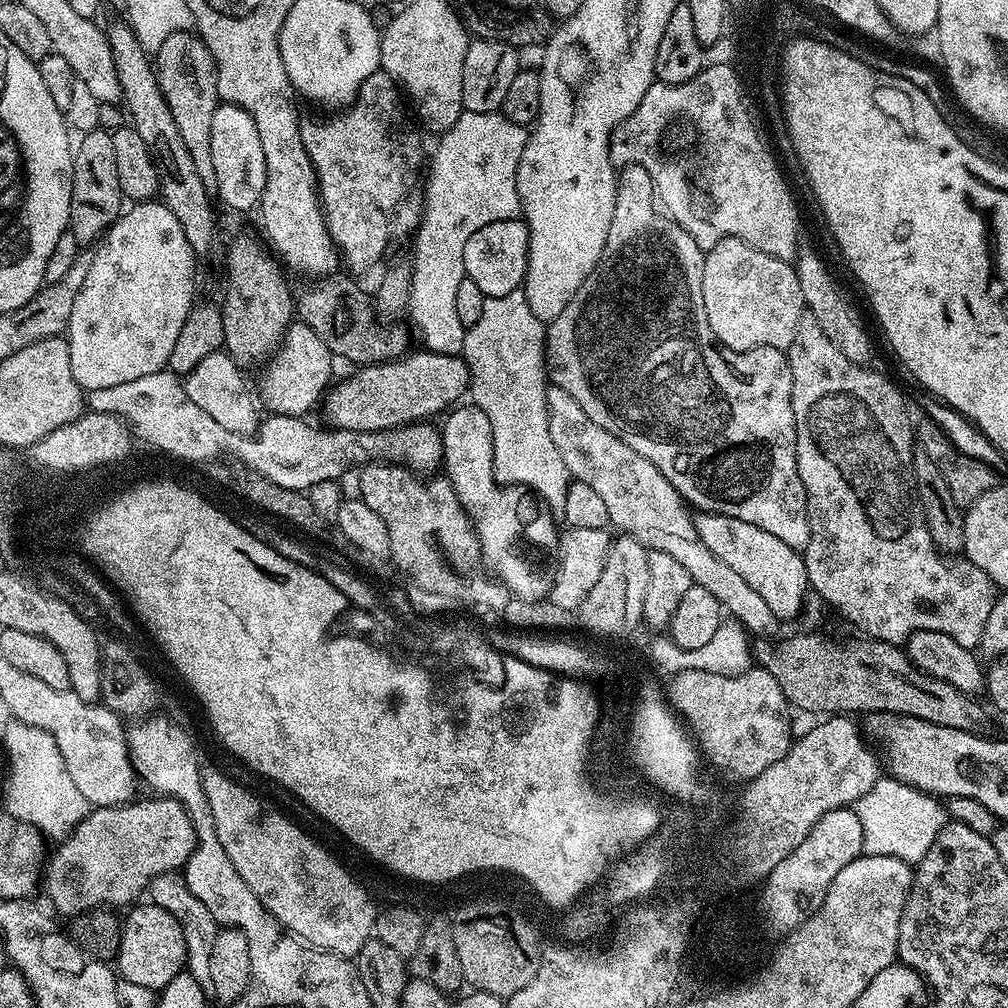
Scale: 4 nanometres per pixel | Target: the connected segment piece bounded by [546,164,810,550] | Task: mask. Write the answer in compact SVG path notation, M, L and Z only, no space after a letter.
M629 164L618 172L616 186L616 205L614 219L610 222L610 234L606 234L606 246L602 250L602 258L598 266L588 275L586 282L578 286L574 298L566 302L566 310L558 314L546 328L546 376L555 387L566 390L586 410L587 417L616 435L618 439L649 459L673 484L674 490L693 509L701 512L717 512L730 518L742 518L742 522L750 522L782 538L786 546L802 550L808 545L810 538L810 522L808 521L808 503L806 490L802 486L802 478L798 478L798 462L796 461L796 423L792 409L792 375L787 355L779 348L752 348L749 352L735 352L725 348L717 340L714 330L710 330L710 322L706 322L706 306L702 306L702 266L705 249L690 238L690 234L679 223L673 222L667 215L660 216L656 209L658 189L652 182L652 175L640 164Z

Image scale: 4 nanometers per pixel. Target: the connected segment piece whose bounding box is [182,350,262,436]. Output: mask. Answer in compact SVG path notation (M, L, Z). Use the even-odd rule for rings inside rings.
M221 350L206 354L206 358L202 358L202 362L198 362L198 366L194 366L194 370L183 377L182 383L190 402L197 404L201 410L206 410L206 414L210 414L218 426L234 434L251 436L260 427L262 416L261 413L256 413L257 397L253 389L252 392L248 389L243 375L245 373L240 365L233 362L227 351Z

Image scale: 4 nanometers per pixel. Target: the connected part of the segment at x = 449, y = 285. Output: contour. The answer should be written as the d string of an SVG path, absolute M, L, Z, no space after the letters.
M499 111L494 112L463 112L461 116L458 118L458 122L454 122L454 126L449 130L449 132L443 133L439 137L440 145L436 148L436 153L432 156L432 169L428 172L428 185L424 188L424 200L428 205L424 208L424 217L420 220L420 229L416 232L416 253L412 254L410 256L410 259L412 261L412 286L410 288L410 298L408 299L408 311L407 315L409 317L412 316L412 324L411 327L414 329L416 327L416 332L418 335L420 335L420 340L425 349L430 352L437 352L438 354L446 354L447 356L458 356L461 355L464 351L464 334L466 329L462 326L462 321L458 319L458 309L457 309L457 295L458 295L458 285L462 283L462 281L465 280L465 274L464 274L464 263L462 262L462 250L466 250L466 242L470 238L470 234L474 234L474 230L482 230L482 226L490 226L490 222L502 222L503 220L514 220L517 219L521 215L520 211L520 199L518 198L518 186L516 185L516 175L518 174L518 162L522 158L522 152L524 150L524 147L526 146L526 142L528 141L530 132L527 127L523 124L515 124L514 122L510 122L506 117L504 117Z

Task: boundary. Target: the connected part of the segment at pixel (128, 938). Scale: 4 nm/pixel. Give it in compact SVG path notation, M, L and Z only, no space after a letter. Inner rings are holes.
M140 902L131 909L128 917L123 917L120 931L120 945L116 948L114 968L119 979L134 982L137 986L146 986L153 990L164 988L180 972L185 971L185 938L181 932L180 923L172 914L166 914L162 906L151 902Z

